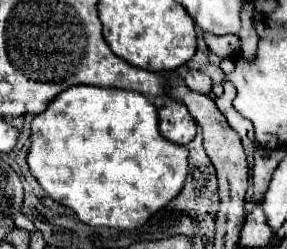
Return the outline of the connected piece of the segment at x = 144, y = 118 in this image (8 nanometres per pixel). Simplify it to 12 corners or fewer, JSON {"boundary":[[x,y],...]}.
{"boundary":[[77,85],[33,117],[27,163],[83,223],[139,229],[187,149],[137,91]]}

